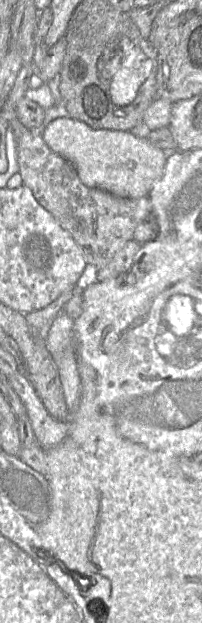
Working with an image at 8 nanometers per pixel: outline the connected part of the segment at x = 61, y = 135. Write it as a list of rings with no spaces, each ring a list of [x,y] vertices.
[[[24,95],[16,103],[16,113],[25,127],[44,128],[42,137],[45,143],[74,166],[81,182],[89,188],[101,189],[121,198],[137,199],[148,196],[164,174],[169,153],[130,131],[93,129],[72,117],[56,118],[44,126],[44,108]]]

